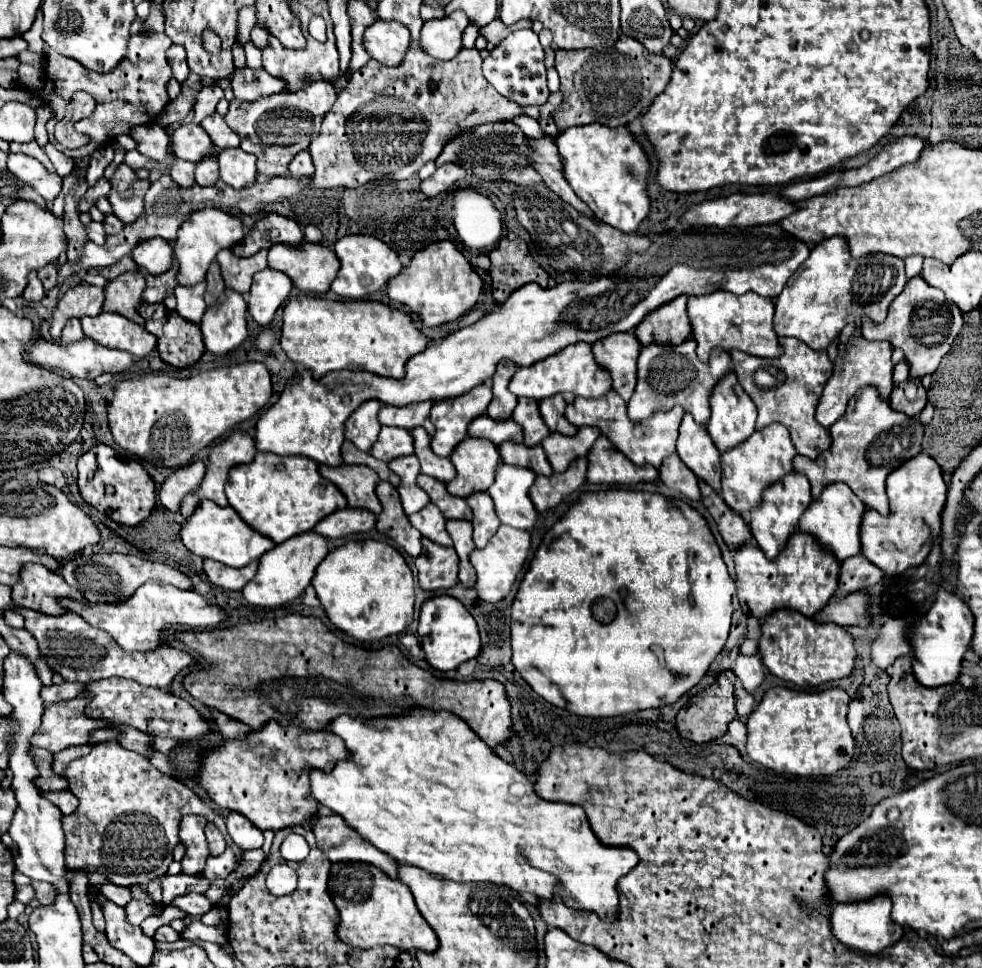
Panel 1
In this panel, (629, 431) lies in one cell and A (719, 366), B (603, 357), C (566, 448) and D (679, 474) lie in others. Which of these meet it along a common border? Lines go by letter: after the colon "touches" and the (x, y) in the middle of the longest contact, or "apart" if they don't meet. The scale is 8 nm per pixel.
A: touches (652, 414)
B: touches (619, 395)
C: touches (591, 426)
D: touches (666, 458)

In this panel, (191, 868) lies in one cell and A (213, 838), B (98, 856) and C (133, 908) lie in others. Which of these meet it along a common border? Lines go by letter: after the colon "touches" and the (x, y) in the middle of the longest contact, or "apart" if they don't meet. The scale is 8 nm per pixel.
A: touches (206, 838)
B: touches (187, 815)
C: apart

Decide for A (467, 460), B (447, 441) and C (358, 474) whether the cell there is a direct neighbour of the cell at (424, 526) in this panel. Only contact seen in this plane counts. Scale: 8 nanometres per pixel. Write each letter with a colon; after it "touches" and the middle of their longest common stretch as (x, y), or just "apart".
A: apart
B: apart
C: apart

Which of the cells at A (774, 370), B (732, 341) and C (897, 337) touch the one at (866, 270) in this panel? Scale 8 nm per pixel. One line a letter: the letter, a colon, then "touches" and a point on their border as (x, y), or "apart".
A: touches (803, 342)
B: touches (772, 320)
C: touches (888, 308)

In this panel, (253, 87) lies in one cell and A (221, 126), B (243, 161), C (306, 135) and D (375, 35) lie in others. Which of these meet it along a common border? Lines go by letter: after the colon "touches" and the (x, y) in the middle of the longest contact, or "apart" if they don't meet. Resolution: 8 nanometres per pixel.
A: apart
B: apart
C: touches (258, 98)
D: apart

